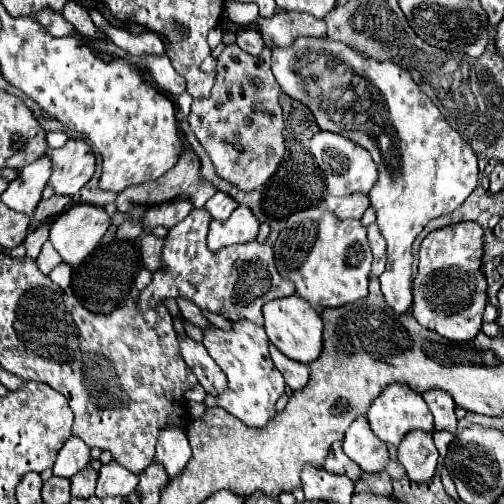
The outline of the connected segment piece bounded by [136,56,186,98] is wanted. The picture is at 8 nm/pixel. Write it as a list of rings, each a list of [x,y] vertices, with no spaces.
[[[138,56],[136,62],[142,68],[146,68],[152,74],[154,82],[158,84],[158,88],[168,92],[170,96],[176,98],[176,96],[180,96],[186,90],[184,78],[176,74],[176,70],[172,68],[168,56],[148,56],[148,58],[146,56]]]

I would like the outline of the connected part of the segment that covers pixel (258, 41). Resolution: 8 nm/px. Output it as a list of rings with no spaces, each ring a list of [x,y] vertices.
[[[244,28],[244,30],[240,30],[238,34],[236,34],[236,44],[244,50],[244,52],[248,52],[248,54],[252,54],[252,56],[258,56],[260,52],[262,52],[262,48],[264,48],[264,42],[262,42],[262,36],[260,36],[260,32],[256,32],[256,28]]]

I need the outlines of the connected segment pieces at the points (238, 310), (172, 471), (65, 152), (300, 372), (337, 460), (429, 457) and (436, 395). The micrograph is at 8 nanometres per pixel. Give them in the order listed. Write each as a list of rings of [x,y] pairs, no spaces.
[[[194,208],[186,220],[178,222],[166,236],[164,248],[162,248],[162,268],[158,268],[152,274],[152,282],[138,294],[136,298],[136,306],[140,312],[146,312],[150,308],[162,306],[166,298],[186,298],[190,302],[194,302],[200,310],[208,310],[214,314],[224,316],[226,320],[250,320],[254,324],[262,324],[262,306],[266,302],[270,302],[272,298],[282,298],[282,296],[290,296],[294,294],[292,282],[284,280],[276,266],[274,266],[274,250],[272,244],[266,242],[258,242],[252,240],[248,244],[234,244],[228,248],[222,248],[220,252],[212,252],[206,244],[206,236],[208,236],[208,224],[212,222],[212,216],[208,216],[206,208]]]
[[[162,428],[156,444],[156,462],[164,466],[168,476],[170,478],[180,476],[190,458],[192,450],[186,434],[176,428]]]
[[[68,140],[62,148],[52,150],[50,152],[52,158],[52,176],[48,180],[48,186],[54,188],[54,194],[76,194],[94,174],[94,166],[96,166],[96,158],[94,152],[90,150],[90,146],[84,140]]]
[[[270,344],[270,358],[292,390],[300,390],[304,388],[304,384],[308,384],[308,366],[296,360],[288,360],[288,356],[278,352],[278,348],[272,348],[272,344]]]
[[[342,442],[332,444],[332,450],[330,450],[330,454],[328,454],[326,462],[324,462],[324,470],[332,472],[332,474],[338,474],[338,476],[348,476],[348,478],[352,478],[354,482],[358,482],[360,476],[362,476],[360,466],[344,454]]]
[[[412,430],[398,446],[398,462],[406,468],[412,482],[428,482],[436,474],[438,450],[434,446],[432,434]]]
[[[428,390],[422,394],[422,398],[434,416],[434,428],[456,432],[456,414],[454,414],[456,404],[452,396],[444,390]]]

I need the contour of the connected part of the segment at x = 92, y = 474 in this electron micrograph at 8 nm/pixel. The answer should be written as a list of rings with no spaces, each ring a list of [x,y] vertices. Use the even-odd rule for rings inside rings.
[[[86,466],[76,476],[72,476],[70,478],[72,480],[72,496],[90,498],[96,488],[96,476],[98,476],[98,472],[92,466]]]

